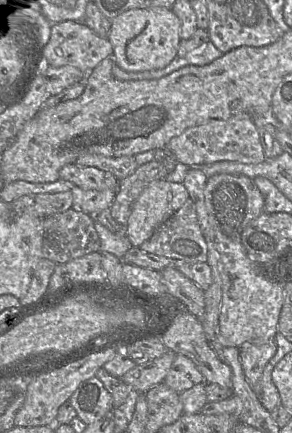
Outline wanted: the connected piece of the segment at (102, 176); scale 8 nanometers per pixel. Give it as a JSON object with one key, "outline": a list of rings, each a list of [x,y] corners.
{"outline":[[[75,163],[64,165],[59,171],[59,177],[83,190],[117,191],[120,182],[107,171],[96,167],[78,166]]]}

